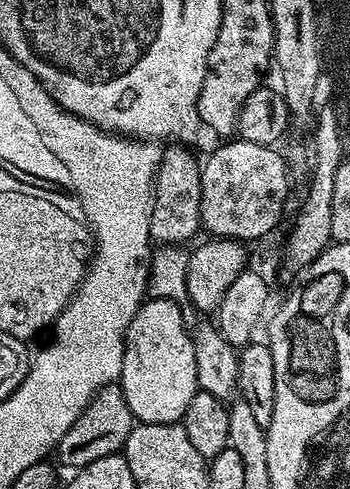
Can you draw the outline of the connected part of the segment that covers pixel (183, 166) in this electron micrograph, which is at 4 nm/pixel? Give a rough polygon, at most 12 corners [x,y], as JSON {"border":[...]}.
{"border":[[162,150],[150,238],[183,245],[201,226],[200,162]]}

